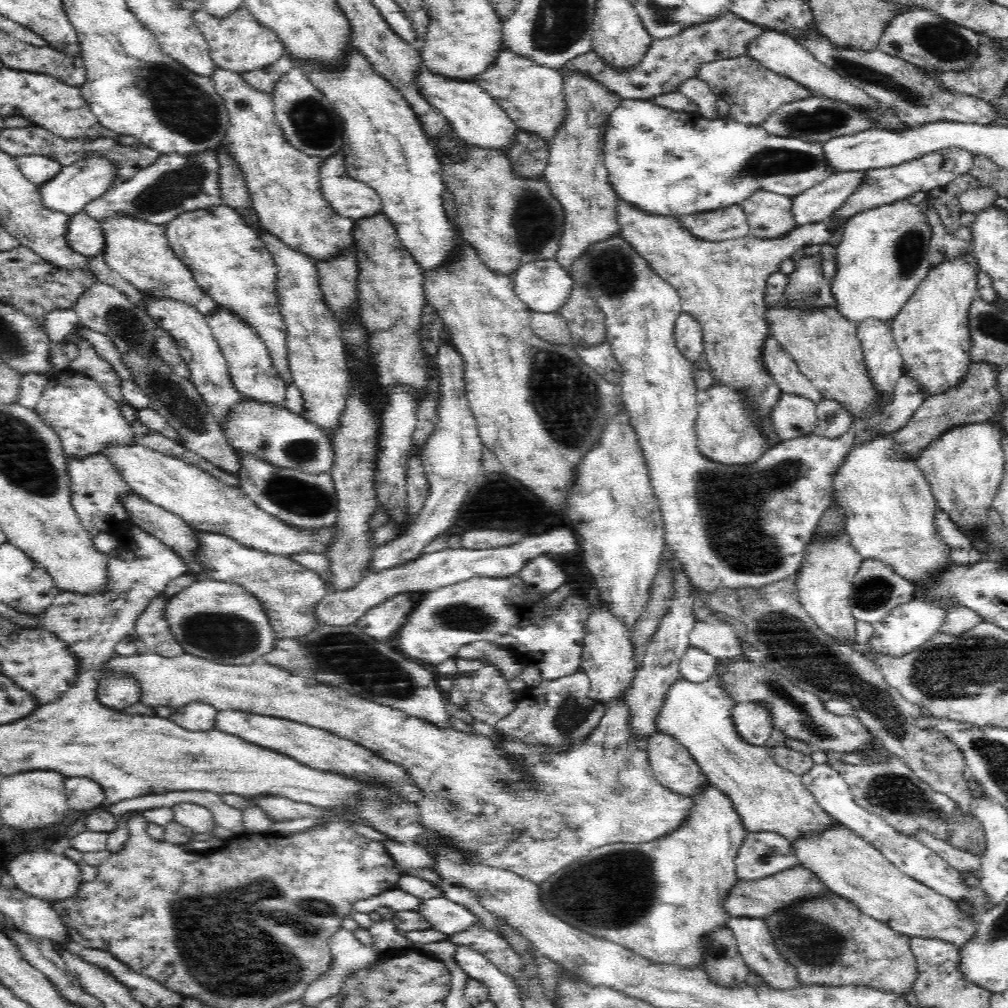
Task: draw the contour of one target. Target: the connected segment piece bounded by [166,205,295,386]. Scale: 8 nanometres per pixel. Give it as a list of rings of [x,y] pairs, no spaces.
[[[218,206],[180,216],[166,226],[170,245],[188,265],[203,290],[234,318],[247,324],[264,343],[276,374],[287,386],[295,384],[290,369],[288,325],[278,297],[279,272],[274,256],[247,220],[231,206]]]

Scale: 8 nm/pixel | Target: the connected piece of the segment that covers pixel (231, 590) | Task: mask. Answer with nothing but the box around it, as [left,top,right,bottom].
[168,579,277,667]

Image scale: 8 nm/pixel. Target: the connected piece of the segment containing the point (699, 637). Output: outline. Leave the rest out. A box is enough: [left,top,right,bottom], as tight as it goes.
[689,622,743,660]

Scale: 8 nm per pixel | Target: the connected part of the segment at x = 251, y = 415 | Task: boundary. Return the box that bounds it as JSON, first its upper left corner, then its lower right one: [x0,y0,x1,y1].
[226,398,333,473]

